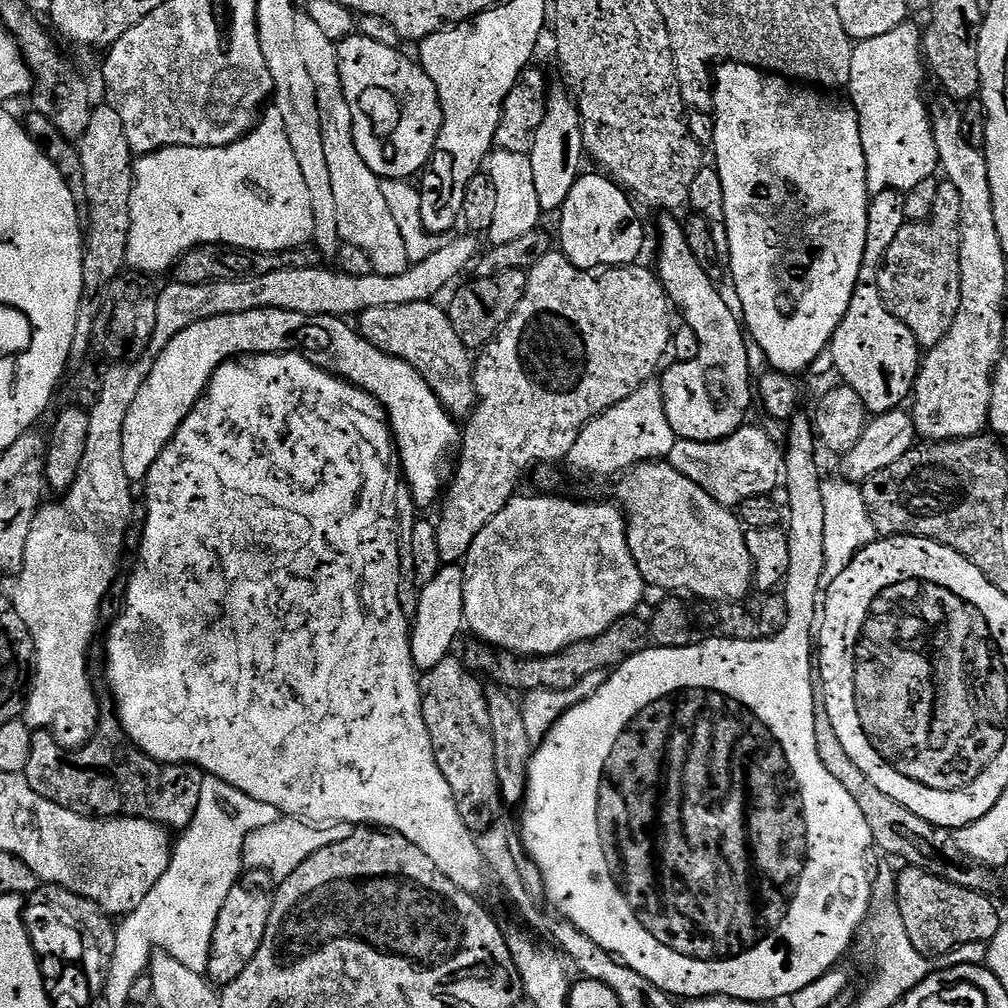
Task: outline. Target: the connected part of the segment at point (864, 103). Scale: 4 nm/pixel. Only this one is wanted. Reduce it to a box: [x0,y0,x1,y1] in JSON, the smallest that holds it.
[846,22,940,193]

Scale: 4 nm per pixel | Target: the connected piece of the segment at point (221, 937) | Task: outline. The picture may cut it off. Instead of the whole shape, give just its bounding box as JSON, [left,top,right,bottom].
[206,869,276,988]

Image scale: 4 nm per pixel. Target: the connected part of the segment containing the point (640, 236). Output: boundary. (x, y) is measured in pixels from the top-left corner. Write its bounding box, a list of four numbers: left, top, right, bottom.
[558,174,646,270]

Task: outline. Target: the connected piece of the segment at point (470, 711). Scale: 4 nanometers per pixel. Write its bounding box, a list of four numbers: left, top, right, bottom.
[419,654,502,830]

